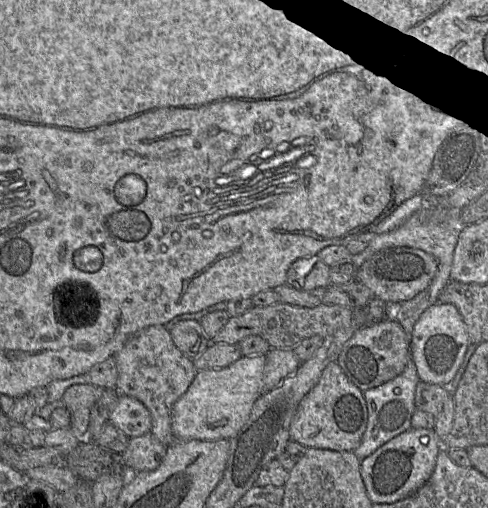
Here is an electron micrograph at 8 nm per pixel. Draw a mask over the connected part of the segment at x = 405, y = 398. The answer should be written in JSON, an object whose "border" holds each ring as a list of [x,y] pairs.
{"border":[[[410,358],[400,375],[380,386],[363,392],[368,409],[367,427],[360,445],[353,451],[360,461],[374,453],[392,438],[412,428],[411,419],[416,410],[415,391],[419,382],[420,378],[417,374],[416,366]]]}

